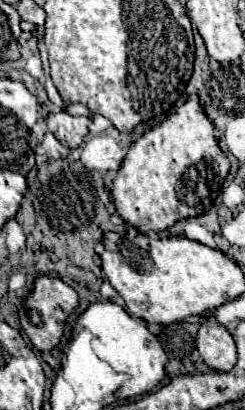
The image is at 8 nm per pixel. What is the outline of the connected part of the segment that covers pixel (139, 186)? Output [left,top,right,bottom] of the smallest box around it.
[111,95,229,233]

